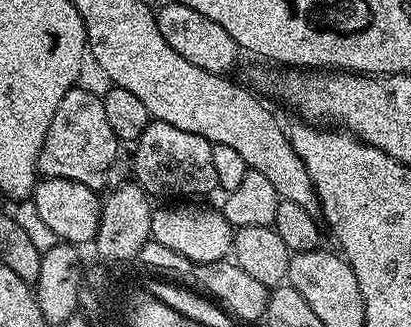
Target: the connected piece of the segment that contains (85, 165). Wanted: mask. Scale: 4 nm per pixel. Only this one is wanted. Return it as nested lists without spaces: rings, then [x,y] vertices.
[[[75,88],[60,100],[60,108],[56,108],[56,116],[52,116],[48,136],[44,136],[38,157],[38,173],[42,178],[76,180],[85,186],[102,188],[118,149],[120,143],[116,132],[112,132],[112,124],[108,124],[102,98],[90,90]]]

